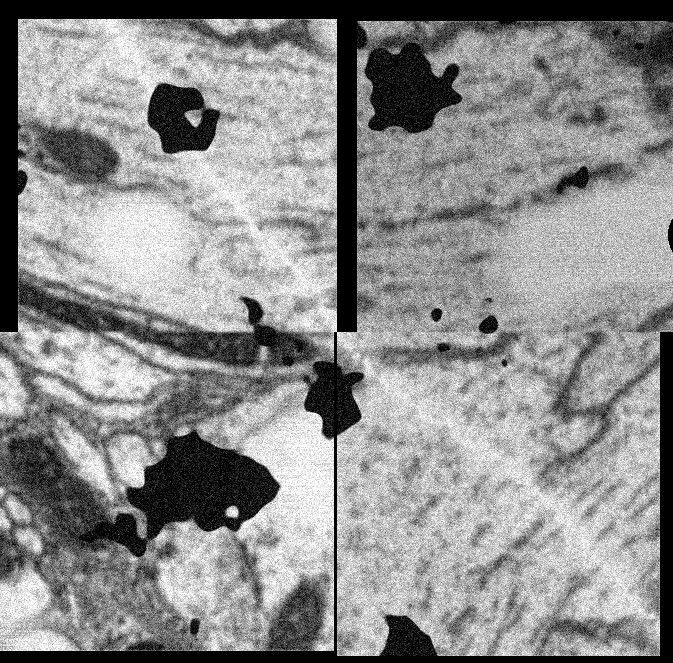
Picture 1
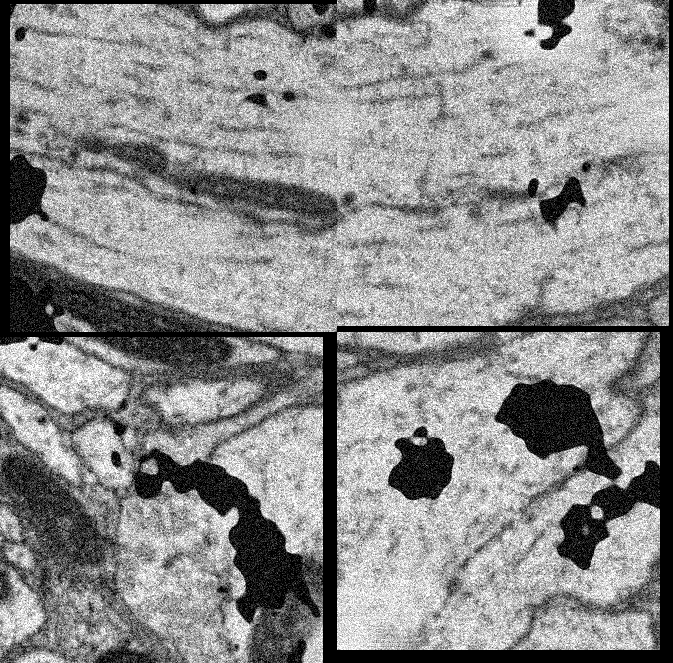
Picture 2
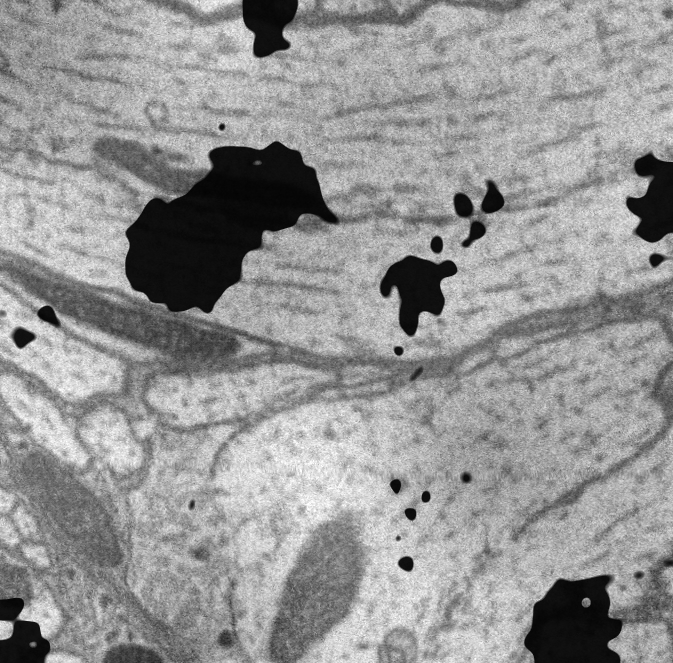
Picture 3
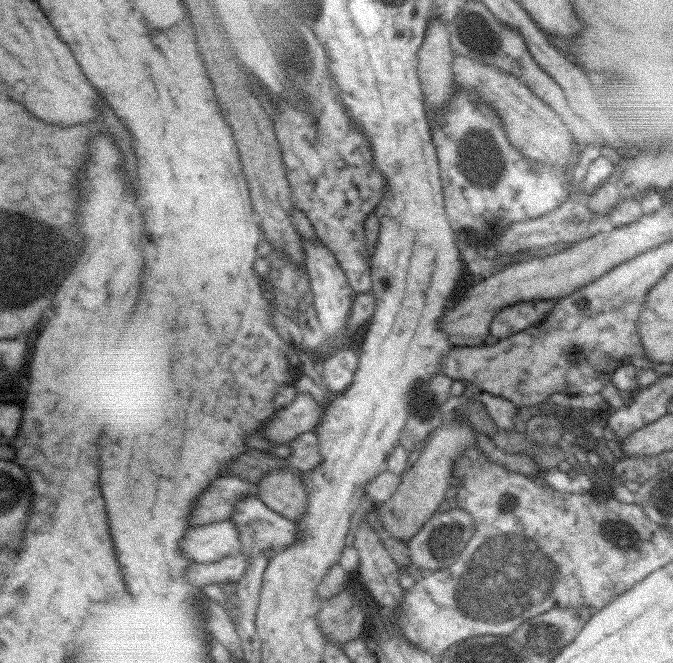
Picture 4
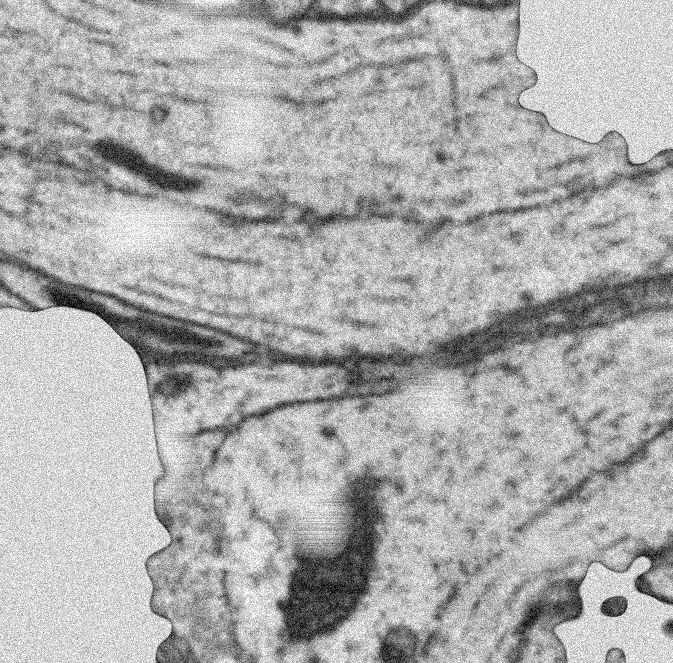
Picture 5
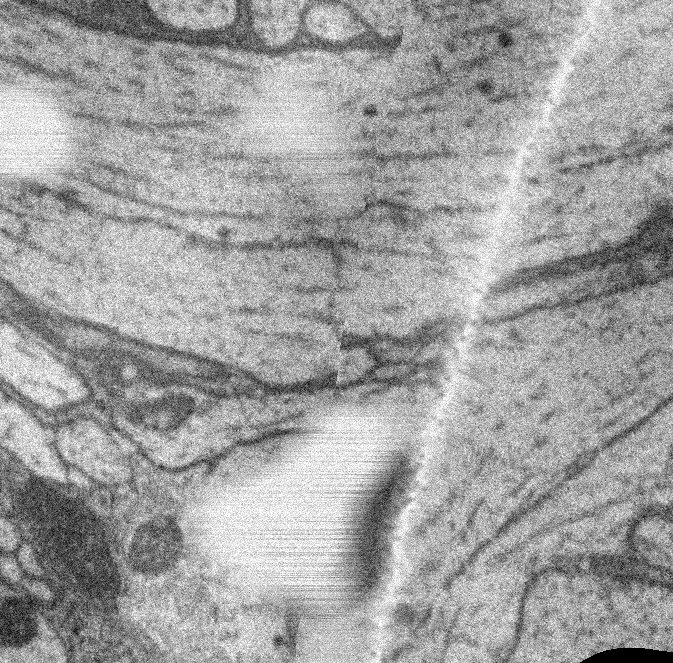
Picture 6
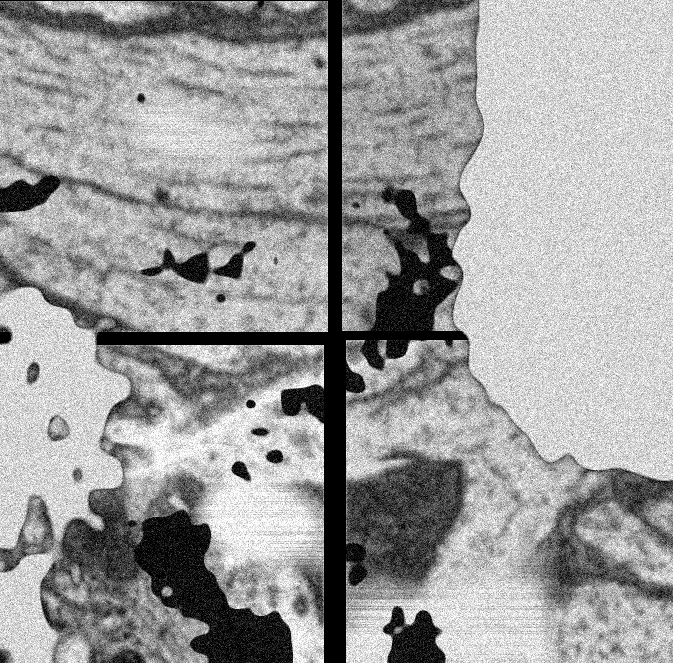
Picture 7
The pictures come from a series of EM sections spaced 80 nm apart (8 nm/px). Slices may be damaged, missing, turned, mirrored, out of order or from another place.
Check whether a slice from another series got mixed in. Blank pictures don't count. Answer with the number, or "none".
4

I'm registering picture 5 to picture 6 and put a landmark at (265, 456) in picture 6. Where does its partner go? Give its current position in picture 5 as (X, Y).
(271, 429)

